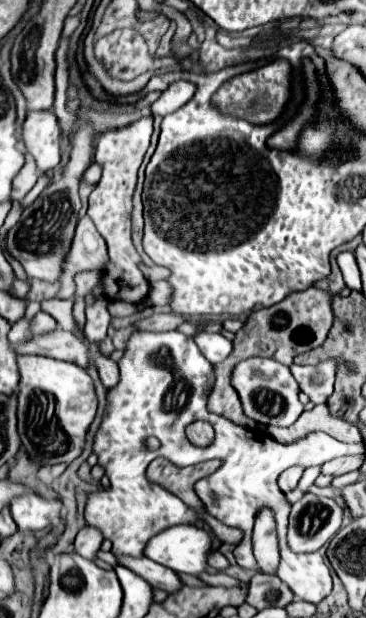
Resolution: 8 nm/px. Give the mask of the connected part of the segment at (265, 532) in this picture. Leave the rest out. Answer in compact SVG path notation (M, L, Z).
M259 509L255 517L255 557L261 565L263 573L275 573L279 565L279 541L277 541L277 525L271 509Z

